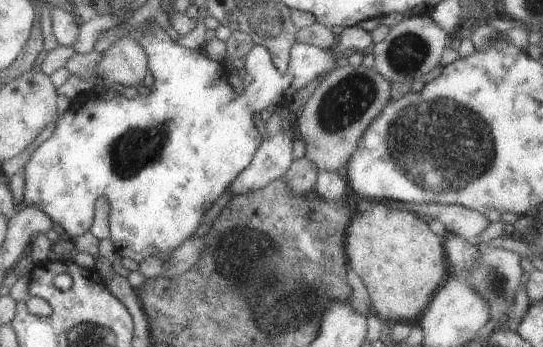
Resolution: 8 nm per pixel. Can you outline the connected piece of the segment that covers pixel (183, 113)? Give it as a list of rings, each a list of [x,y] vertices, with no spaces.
[[[148,19],[141,24],[137,29],[130,30],[131,35],[141,43],[143,49],[147,52],[148,59],[148,73],[149,80],[152,82],[152,91],[140,91],[136,97],[128,99],[121,95],[116,89],[113,94],[106,98],[100,97],[95,92],[83,92],[76,96],[71,102],[71,106],[67,113],[60,118],[57,118],[53,123],[55,130],[51,137],[41,143],[36,151],[31,153],[30,159],[25,163],[25,191],[23,191],[23,200],[20,205],[37,205],[43,209],[43,213],[48,215],[55,223],[62,225],[66,231],[66,237],[70,239],[76,238],[78,235],[85,233],[89,230],[94,222],[95,217],[95,203],[99,199],[107,199],[109,203],[109,239],[113,242],[116,253],[121,259],[133,259],[133,261],[141,262],[149,257],[159,257],[163,263],[171,261],[173,251],[183,245],[185,241],[193,236],[199,229],[203,215],[209,211],[211,205],[219,199],[225,192],[225,189],[233,183],[235,177],[239,175],[250,163],[255,155],[257,149],[264,140],[261,133],[255,125],[255,115],[260,114],[262,110],[267,108],[270,104],[283,105],[289,103],[293,97],[293,93],[299,91],[309,83],[313,82],[318,77],[323,77],[327,73],[331,73],[335,69],[335,62],[340,58],[348,48],[354,47],[356,50],[361,51],[367,48],[372,43],[372,37],[369,31],[364,30],[358,25],[345,27],[339,35],[340,41],[335,49],[321,49],[320,47],[295,42],[293,49],[290,51],[288,59],[287,71],[279,71],[273,65],[272,57],[269,50],[262,45],[254,44],[253,49],[246,55],[246,76],[240,82],[233,82],[233,78],[226,73],[221,62],[212,60],[207,56],[204,47],[196,49],[188,49],[179,45],[177,37],[171,31],[165,31],[154,19]]]

